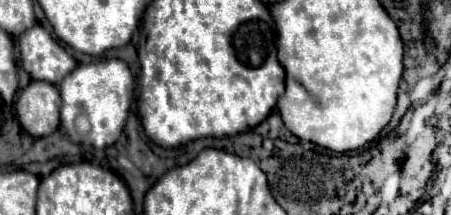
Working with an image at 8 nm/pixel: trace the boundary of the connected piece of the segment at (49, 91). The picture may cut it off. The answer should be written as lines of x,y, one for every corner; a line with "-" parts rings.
32,81
16,101
18,119
32,137
44,137
60,125
60,91
48,81

